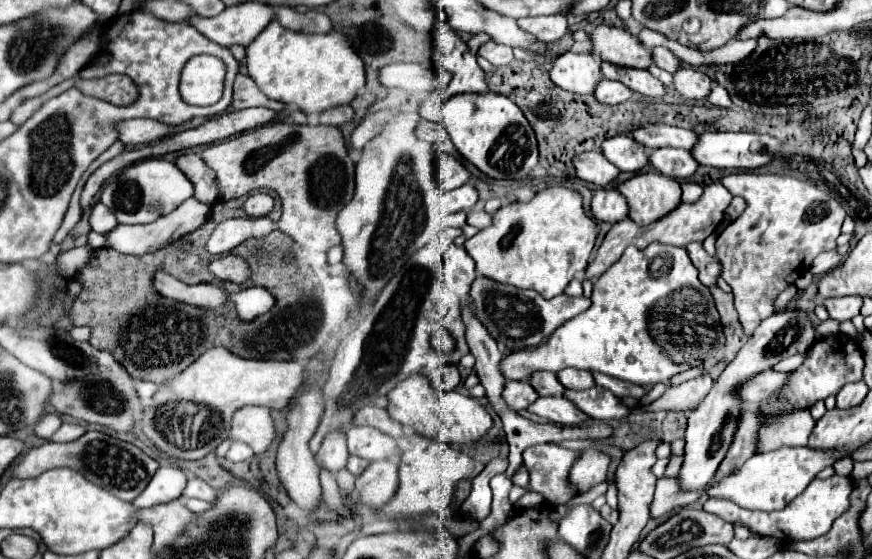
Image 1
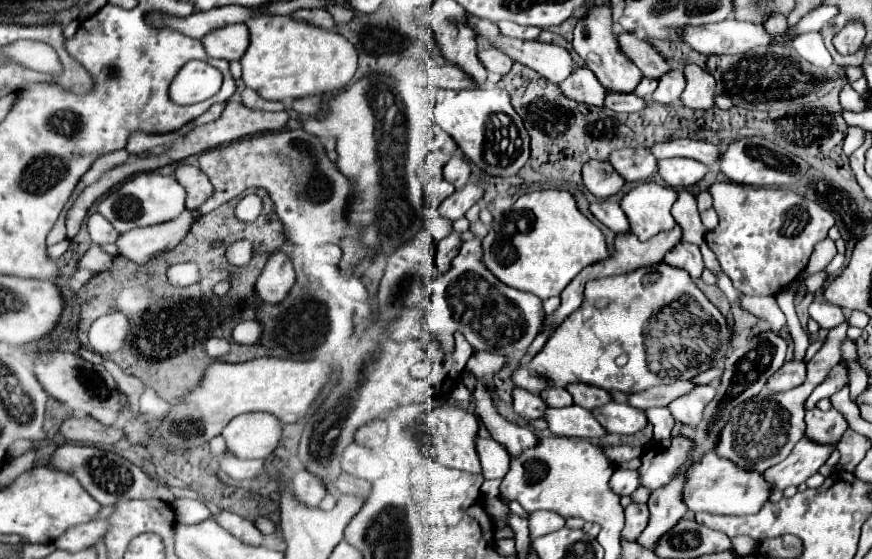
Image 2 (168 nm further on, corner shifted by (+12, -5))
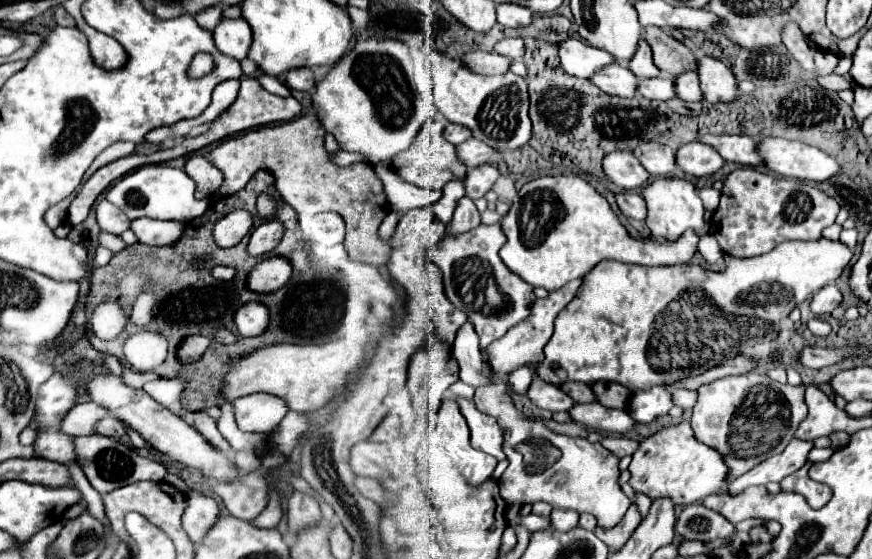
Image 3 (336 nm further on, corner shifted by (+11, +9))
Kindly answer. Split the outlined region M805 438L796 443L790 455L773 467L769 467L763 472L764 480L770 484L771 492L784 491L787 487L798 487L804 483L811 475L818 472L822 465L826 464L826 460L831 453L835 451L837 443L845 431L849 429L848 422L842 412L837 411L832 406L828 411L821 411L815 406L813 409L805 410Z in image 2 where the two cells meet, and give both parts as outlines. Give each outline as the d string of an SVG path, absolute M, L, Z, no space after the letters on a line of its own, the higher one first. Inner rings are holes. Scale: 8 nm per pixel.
M815 406L813 409L805 410L805 423L805 439L818 444L837 445L849 429L845 416L833 406L828 411L821 411Z
M802 438L784 461L763 472L764 480L770 484L771 492L798 487L826 464L835 448L833 444L818 444Z

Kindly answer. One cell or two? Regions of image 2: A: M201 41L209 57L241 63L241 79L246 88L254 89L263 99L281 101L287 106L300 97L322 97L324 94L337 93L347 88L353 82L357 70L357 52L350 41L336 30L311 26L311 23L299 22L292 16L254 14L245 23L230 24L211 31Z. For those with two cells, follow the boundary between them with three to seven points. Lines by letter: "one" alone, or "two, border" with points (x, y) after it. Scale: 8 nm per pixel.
A: two, border (245, 23), (249, 42), (239, 60)

